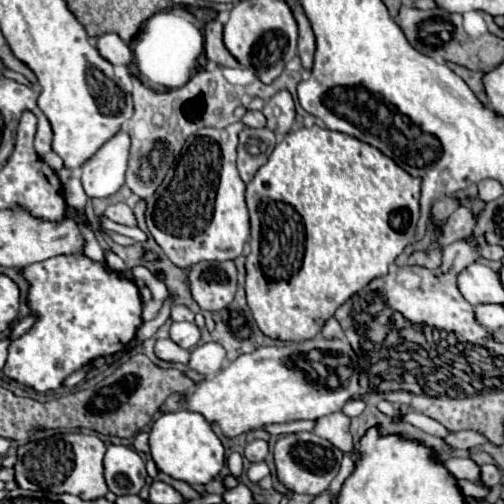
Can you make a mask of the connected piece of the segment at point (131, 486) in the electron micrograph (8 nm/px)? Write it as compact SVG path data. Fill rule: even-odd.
M108 445L104 457L104 477L108 489L116 495L138 495L146 485L146 465L140 455L126 445Z

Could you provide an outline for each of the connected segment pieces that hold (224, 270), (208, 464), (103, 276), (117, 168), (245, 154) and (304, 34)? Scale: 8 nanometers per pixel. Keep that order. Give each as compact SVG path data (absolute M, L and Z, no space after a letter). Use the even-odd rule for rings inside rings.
M226 261L216 265L222 275L226 275L226 281L212 281L210 279L210 263L194 263L188 267L188 281L190 281L190 293L194 301L204 311L220 311L228 307L236 295L236 279L234 279L234 263Z
M172 411L162 413L150 431L150 453L158 469L174 479L182 479L190 485L208 483L224 467L224 447L210 423L194 411Z
M60 255L34 265L24 267L24 277L30 281L28 305L34 313L38 313L36 325L14 339L8 347L8 361L4 365L4 373L24 383L36 391L54 391L62 387L64 379L68 379L82 365L98 359L120 353L134 339L136 329L142 325L142 301L138 287L130 279L122 279L118 273L110 273L102 263L96 263L82 255Z
M122 129L82 165L80 177L88 197L108 197L124 185L128 151L130 135Z
M244 127L240 133L238 145L238 171L244 183L250 183L258 173L258 167L266 163L276 147L276 135L270 129L248 129Z
M294 13L296 21L298 21L298 27L300 27L300 39L298 39L298 55L302 59L302 65L306 69L312 67L312 59L314 59L314 33L310 29L310 23L306 19L304 13Z

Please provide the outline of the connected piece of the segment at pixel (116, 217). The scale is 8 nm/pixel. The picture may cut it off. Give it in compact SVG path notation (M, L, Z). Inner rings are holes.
M114 203L114 205L108 205L104 215L116 223L122 223L122 225L128 225L128 227L134 227L136 225L136 219L134 219L134 213L132 209L126 205L126 203Z

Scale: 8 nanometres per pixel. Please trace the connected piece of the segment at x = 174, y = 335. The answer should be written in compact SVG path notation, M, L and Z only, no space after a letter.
M172 323L170 339L184 349L192 349L200 343L200 329L194 323Z

